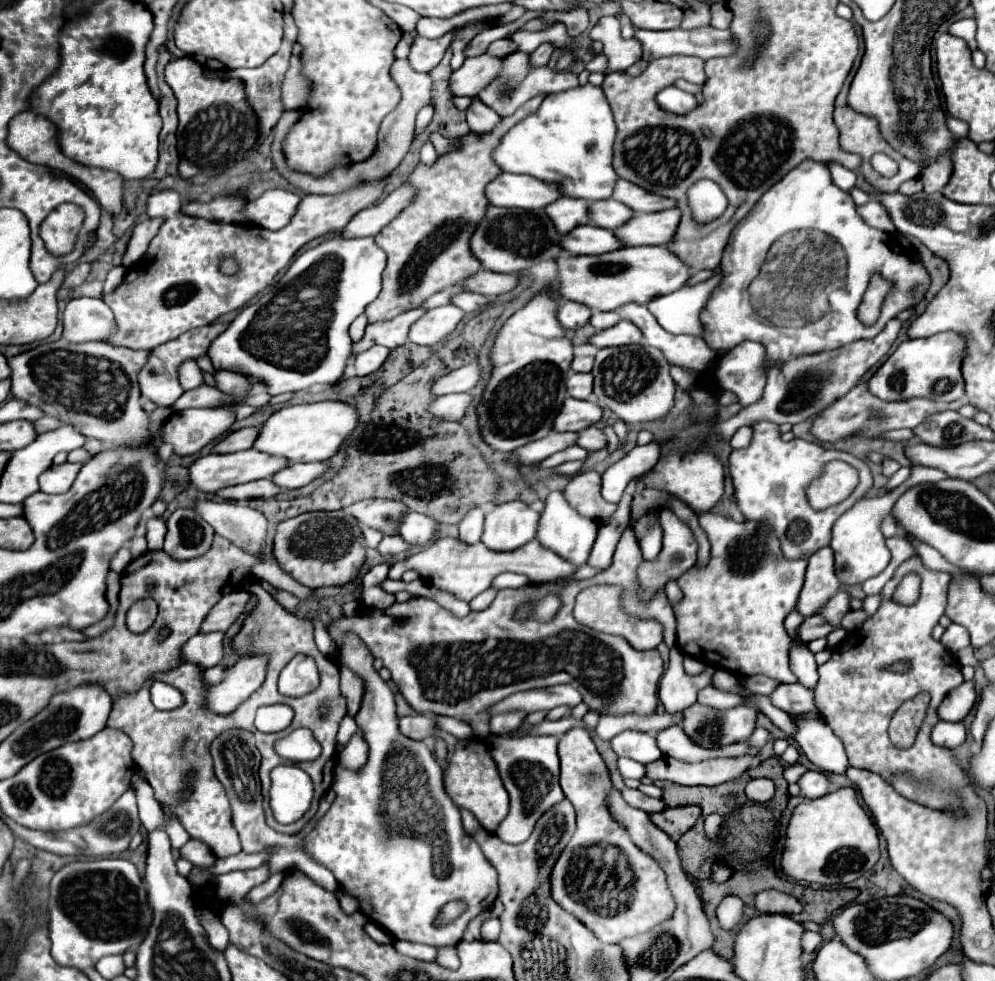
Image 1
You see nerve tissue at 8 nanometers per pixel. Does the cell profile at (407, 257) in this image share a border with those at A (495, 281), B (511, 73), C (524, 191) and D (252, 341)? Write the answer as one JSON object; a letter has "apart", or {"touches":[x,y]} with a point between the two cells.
{"A":{"touches":[472,275]},"B":{"touches":[523,104]},"C":{"touches":[487,186]},"D":{"touches":[381,274]}}

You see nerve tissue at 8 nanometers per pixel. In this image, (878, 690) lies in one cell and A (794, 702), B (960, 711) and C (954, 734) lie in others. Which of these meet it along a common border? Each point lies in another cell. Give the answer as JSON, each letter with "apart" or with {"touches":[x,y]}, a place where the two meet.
{"A":{"touches":[815,700]},"B":{"touches":[945,697]},"C":{"touches":[936,743]}}

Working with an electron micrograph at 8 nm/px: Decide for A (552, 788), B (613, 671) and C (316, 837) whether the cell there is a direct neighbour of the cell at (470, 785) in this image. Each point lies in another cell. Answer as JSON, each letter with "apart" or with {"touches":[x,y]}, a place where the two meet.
{"A":{"touches":[501,781]},"B":{"touches":[482,737]},"C":{"touches":[447,794]}}

